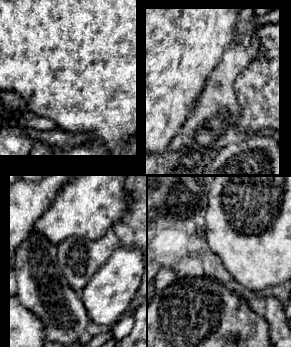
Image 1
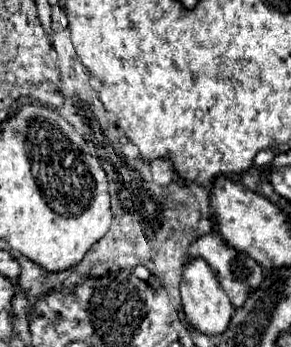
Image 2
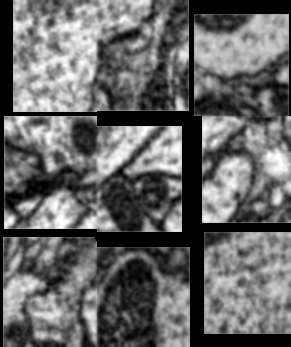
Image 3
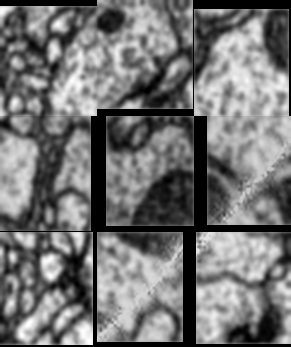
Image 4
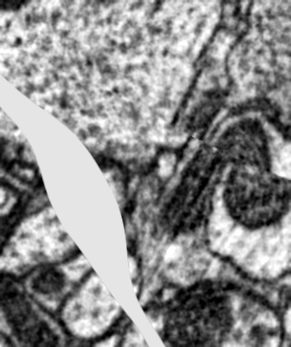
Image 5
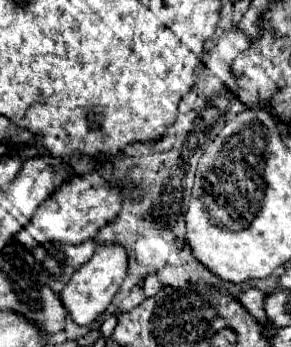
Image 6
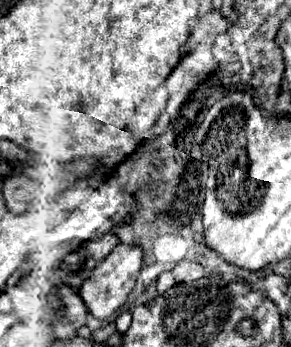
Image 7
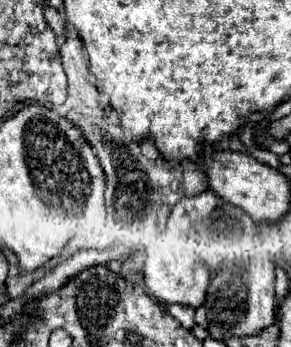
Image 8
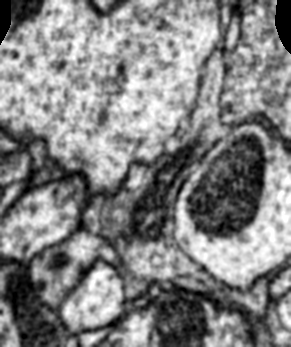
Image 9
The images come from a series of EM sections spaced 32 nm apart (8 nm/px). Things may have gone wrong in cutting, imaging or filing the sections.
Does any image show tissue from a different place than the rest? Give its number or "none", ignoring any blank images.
4

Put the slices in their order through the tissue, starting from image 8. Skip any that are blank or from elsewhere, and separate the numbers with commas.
8, 9, 2, 5, 1, 7, 6, 3

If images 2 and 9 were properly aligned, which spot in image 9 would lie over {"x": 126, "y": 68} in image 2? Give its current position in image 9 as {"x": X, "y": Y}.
{"x": 173, "y": 63}

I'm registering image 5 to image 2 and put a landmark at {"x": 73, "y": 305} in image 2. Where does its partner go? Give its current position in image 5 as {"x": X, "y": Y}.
{"x": 241, "y": 319}

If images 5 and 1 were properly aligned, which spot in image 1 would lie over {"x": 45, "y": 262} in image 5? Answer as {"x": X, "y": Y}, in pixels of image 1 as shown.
{"x": 78, "y": 235}

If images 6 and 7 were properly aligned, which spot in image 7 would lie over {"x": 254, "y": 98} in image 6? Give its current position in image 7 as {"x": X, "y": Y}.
{"x": 238, "y": 77}

